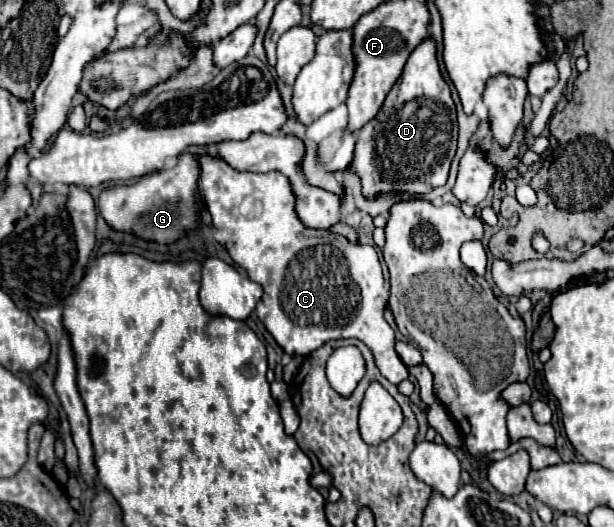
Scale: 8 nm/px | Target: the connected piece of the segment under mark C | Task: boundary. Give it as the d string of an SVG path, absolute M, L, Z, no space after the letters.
M210 156L200 158L200 168L200 196L208 212L212 214L214 226L234 232L234 238L226 242L226 250L232 256L232 260L248 272L250 280L258 282L264 288L264 294L256 304L256 314L260 322L266 326L266 330L274 336L274 340L282 346L282 350L290 356L308 356L310 352L318 350L330 340L358 338L370 348L374 362L384 378L388 378L392 384L400 384L402 380L406 380L410 372L396 354L394 330L384 320L384 310L388 306L390 294L384 286L376 250L372 246L352 244L344 236L332 234L330 230L306 228L296 216L296 198L292 194L290 182L280 172L238 172L230 168L224 160Z

